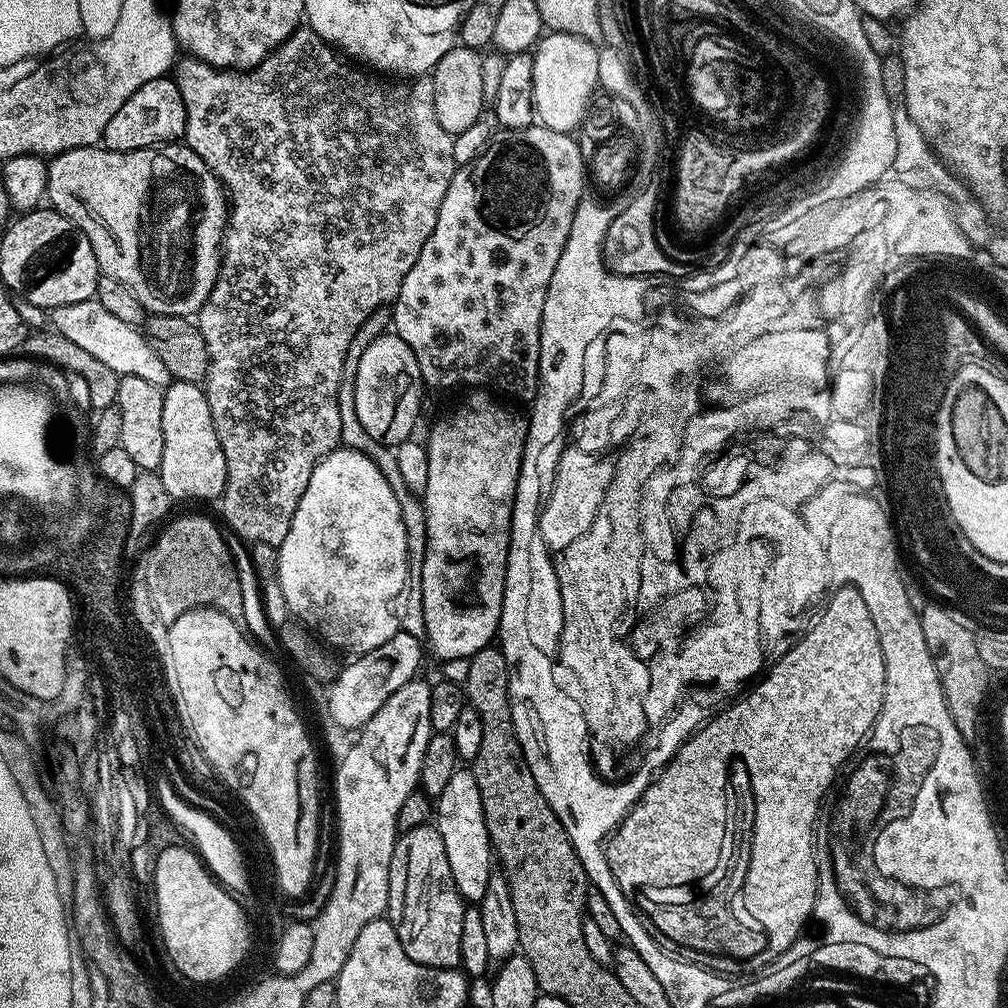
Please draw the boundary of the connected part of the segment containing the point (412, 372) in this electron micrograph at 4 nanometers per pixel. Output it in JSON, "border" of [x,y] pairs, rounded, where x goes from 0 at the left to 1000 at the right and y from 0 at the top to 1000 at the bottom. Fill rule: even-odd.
{"border":[[[392,331],[377,333],[361,345],[357,358],[351,366],[353,386],[351,403],[355,407],[355,419],[367,431],[367,435],[378,442],[392,442],[410,432],[413,412],[417,409],[417,364],[409,345]]]}

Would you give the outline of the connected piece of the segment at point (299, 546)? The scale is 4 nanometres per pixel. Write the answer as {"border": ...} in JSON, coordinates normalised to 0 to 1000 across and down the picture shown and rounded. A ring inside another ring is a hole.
{"border":[[[337,442],[321,456],[315,458],[312,470],[308,470],[304,490],[300,490],[300,494],[296,498],[296,506],[292,506],[288,526],[276,545],[274,570],[278,573],[280,589],[284,593],[287,608],[303,623],[313,628],[322,640],[328,641],[330,639],[333,643],[342,643],[343,646],[349,647],[348,649],[360,649],[379,641],[379,637],[391,633],[391,629],[395,625],[395,611],[393,608],[395,596],[400,592],[405,578],[404,526],[401,525],[394,487],[377,469],[377,464],[374,463],[368,453],[362,452],[360,448],[352,448],[349,445]]]}

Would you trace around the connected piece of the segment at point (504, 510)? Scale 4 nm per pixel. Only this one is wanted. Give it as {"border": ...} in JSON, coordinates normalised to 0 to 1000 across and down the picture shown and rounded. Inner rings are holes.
{"border":[[[468,387],[464,394],[453,403],[449,409],[437,413],[429,421],[423,436],[425,448],[425,465],[423,466],[423,486],[419,490],[422,506],[422,550],[418,565],[419,605],[421,606],[421,631],[424,642],[433,642],[429,651],[434,656],[447,655],[459,656],[456,647],[462,647],[465,652],[471,647],[485,642],[493,634],[498,609],[498,593],[500,592],[500,574],[504,564],[504,543],[506,542],[506,526],[508,525],[508,507],[510,506],[510,494],[514,482],[514,470],[520,453],[520,443],[524,434],[524,413],[521,410],[511,409],[500,401],[491,397],[493,394],[484,387]]]}

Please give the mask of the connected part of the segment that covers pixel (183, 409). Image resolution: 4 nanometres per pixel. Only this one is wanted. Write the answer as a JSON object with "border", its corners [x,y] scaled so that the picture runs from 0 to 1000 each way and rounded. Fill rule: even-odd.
{"border":[[[172,376],[162,386],[161,458],[157,465],[161,482],[172,497],[210,496],[221,492],[226,467],[224,450],[216,438],[214,424],[208,411],[206,390],[197,380]]]}

